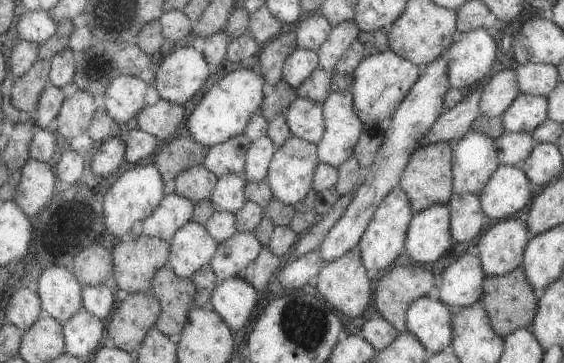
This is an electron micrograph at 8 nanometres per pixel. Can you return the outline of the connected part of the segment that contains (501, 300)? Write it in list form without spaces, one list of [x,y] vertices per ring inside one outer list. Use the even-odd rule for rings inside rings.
[[[517,267],[503,276],[487,276],[482,283],[481,297],[478,299],[481,310],[489,318],[489,328],[503,338],[519,328],[528,327],[535,316],[538,293],[525,282],[523,270]]]

